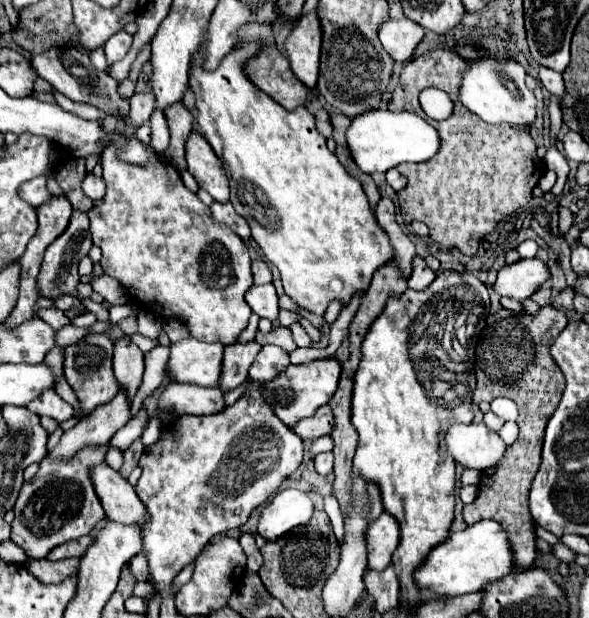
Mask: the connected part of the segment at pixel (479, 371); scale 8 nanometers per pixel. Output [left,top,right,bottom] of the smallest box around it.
[463,307,567,571]

